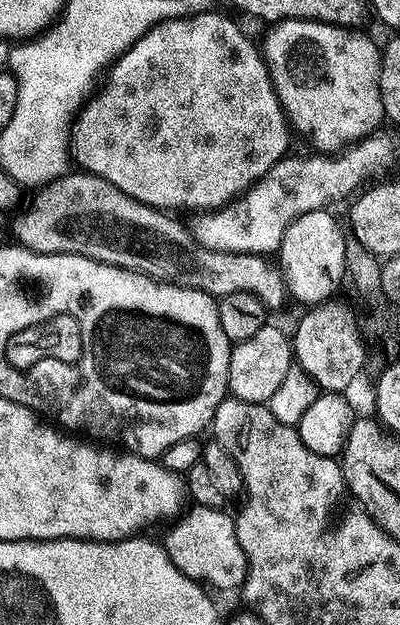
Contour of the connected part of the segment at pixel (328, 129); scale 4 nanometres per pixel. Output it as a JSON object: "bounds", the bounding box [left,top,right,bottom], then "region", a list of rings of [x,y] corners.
{"bounds":[261,18,384,154],"region":[[[284,18],[268,30],[271,31],[264,36],[263,42],[261,38],[261,49],[271,67],[271,82],[294,133],[298,137],[300,134],[311,145],[312,151],[335,154],[384,125],[383,97],[379,87],[381,46],[378,41],[375,43],[369,35],[362,34],[362,29],[334,26],[309,18]]]}

